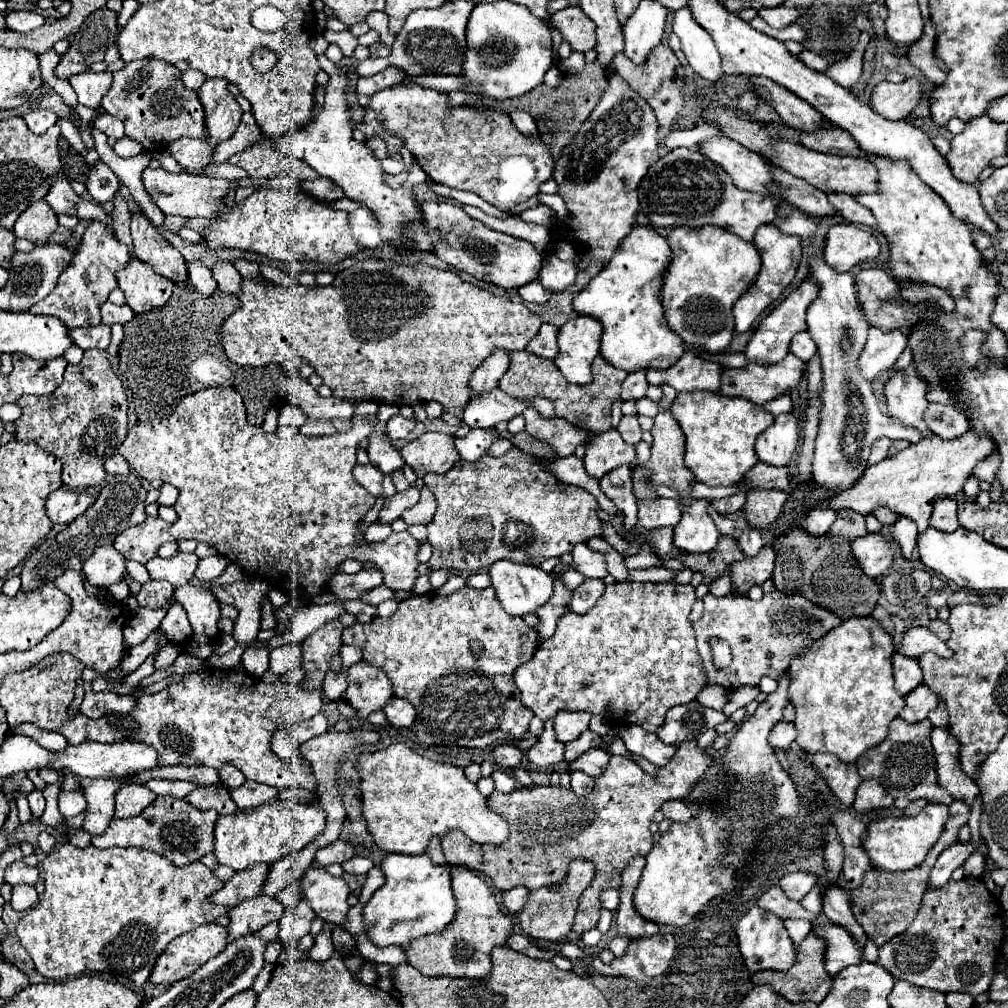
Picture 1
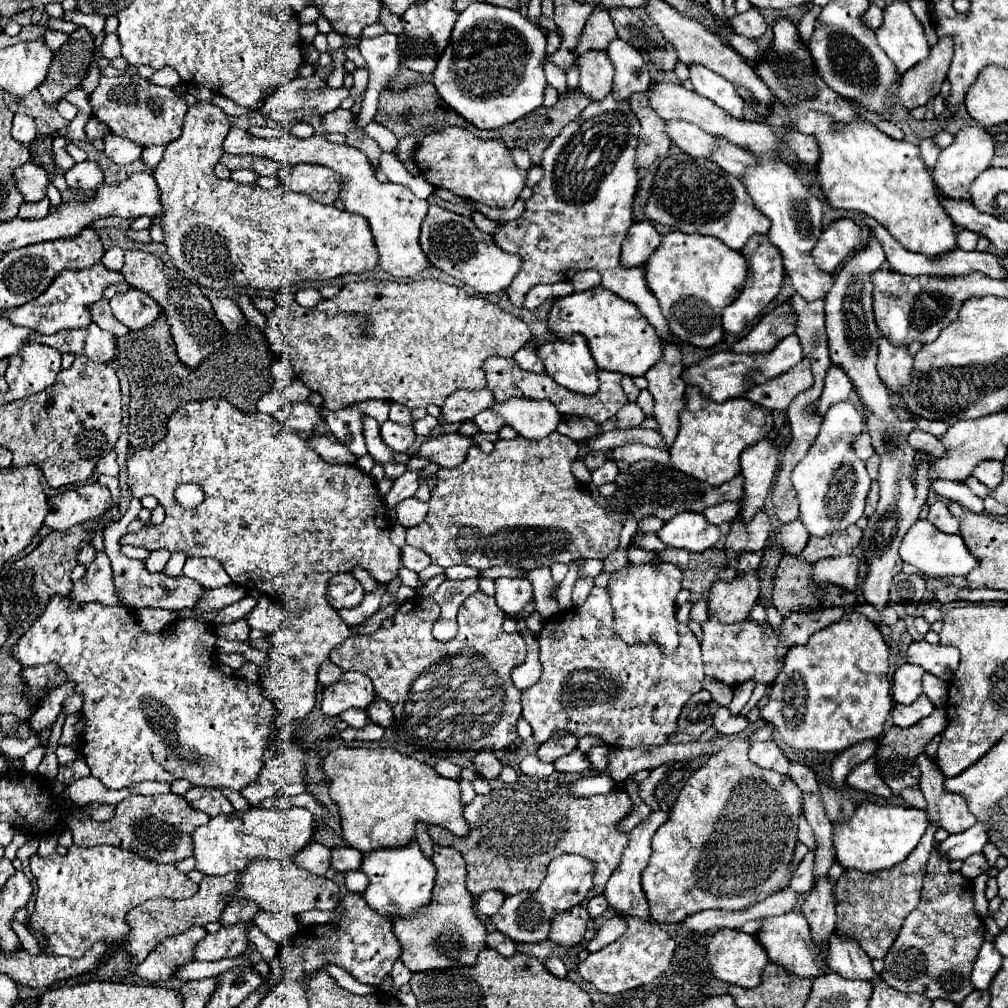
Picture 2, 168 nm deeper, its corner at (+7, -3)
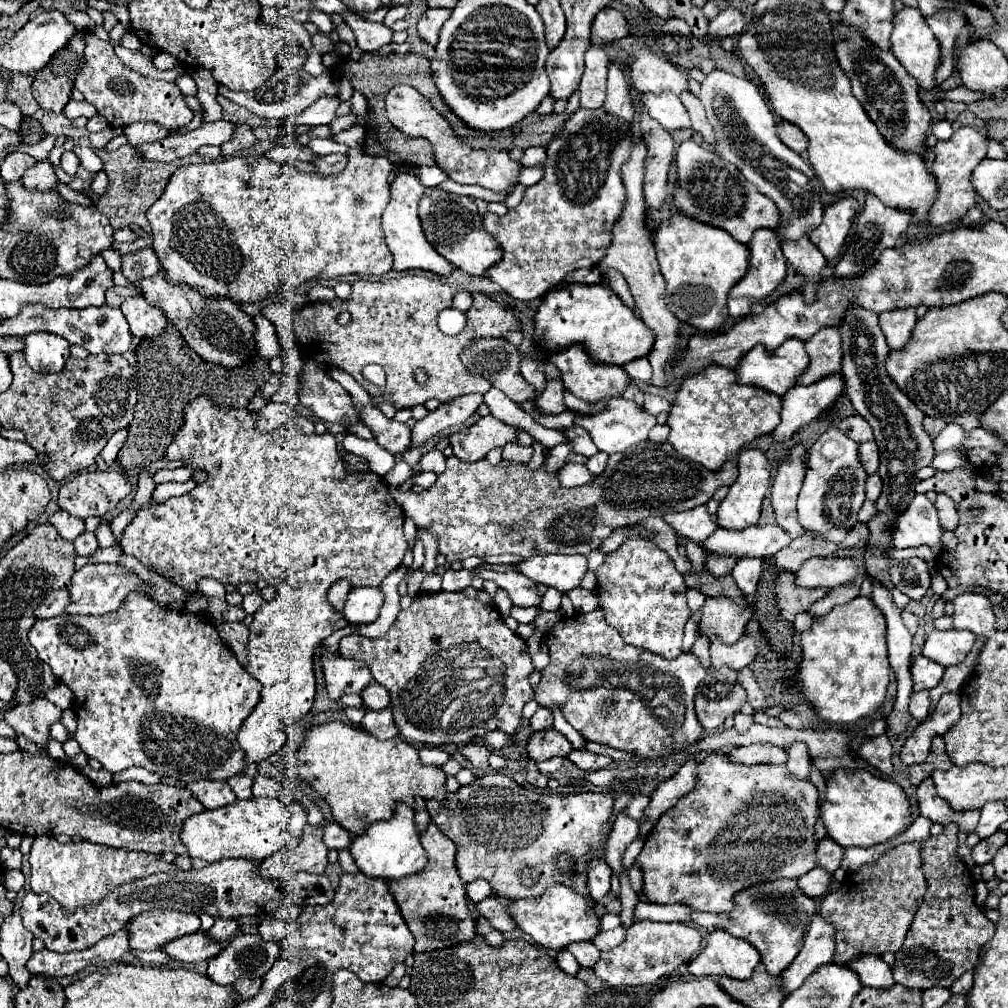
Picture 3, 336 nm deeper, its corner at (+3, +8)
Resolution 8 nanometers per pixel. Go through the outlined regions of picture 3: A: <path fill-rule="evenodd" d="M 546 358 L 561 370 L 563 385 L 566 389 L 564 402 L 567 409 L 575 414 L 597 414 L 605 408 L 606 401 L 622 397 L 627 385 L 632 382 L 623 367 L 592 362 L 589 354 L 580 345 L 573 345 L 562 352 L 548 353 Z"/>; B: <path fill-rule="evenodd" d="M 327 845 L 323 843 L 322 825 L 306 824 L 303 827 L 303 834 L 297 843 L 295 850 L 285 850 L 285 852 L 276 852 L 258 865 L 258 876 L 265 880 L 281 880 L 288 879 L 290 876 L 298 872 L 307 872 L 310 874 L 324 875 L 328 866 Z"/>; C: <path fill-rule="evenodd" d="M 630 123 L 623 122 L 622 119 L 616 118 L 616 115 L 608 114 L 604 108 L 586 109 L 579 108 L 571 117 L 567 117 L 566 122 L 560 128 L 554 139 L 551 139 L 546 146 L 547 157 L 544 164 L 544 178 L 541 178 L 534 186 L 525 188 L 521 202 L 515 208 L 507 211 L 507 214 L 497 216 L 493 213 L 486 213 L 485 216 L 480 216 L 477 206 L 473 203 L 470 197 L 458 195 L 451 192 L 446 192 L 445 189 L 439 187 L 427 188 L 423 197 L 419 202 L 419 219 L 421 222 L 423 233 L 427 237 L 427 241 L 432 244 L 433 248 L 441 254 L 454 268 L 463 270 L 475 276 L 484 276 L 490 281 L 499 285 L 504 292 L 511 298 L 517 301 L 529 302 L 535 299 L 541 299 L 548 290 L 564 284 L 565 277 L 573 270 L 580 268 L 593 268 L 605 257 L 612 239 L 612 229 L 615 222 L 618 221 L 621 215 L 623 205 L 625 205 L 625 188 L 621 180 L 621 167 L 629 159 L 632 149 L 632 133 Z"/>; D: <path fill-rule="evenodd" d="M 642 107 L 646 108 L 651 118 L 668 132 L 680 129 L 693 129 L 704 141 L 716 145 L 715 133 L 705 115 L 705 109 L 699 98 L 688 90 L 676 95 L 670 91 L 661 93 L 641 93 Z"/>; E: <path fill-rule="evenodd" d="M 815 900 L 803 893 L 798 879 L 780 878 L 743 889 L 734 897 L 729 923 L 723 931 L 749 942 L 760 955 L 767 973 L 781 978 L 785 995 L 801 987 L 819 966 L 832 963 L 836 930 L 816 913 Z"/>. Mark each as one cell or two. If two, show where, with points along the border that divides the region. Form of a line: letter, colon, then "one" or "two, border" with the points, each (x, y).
A: two, border (566, 390), (568, 389), (588, 403), (605, 401)
B: one
C: two, border (482, 216), (484, 229), (501, 250), (500, 258), (484, 275)
D: two, border (678, 95), (677, 97), (686, 110), (692, 127)
E: two, border (816, 913), (809, 922), (800, 950), (778, 975)

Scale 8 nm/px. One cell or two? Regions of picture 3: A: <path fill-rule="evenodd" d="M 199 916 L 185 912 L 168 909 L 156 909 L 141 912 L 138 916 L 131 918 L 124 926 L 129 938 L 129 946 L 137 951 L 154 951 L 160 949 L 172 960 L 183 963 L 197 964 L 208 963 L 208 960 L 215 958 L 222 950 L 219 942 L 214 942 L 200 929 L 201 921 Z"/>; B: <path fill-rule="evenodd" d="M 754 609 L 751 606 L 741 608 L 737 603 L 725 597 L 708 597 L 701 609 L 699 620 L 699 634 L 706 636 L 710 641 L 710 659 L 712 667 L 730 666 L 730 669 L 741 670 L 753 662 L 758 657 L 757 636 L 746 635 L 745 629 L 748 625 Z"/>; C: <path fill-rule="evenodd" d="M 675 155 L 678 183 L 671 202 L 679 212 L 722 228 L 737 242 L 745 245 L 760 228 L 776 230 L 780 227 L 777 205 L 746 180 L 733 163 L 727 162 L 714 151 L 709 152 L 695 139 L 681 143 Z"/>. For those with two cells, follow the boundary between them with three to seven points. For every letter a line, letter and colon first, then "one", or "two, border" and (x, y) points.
A: two, border (200, 929), (194, 933), (181, 935), (165, 943), (160, 949)
B: two, border (745, 635), (741, 635), (732, 644), (726, 644), (717, 638), (710, 641)
C: one

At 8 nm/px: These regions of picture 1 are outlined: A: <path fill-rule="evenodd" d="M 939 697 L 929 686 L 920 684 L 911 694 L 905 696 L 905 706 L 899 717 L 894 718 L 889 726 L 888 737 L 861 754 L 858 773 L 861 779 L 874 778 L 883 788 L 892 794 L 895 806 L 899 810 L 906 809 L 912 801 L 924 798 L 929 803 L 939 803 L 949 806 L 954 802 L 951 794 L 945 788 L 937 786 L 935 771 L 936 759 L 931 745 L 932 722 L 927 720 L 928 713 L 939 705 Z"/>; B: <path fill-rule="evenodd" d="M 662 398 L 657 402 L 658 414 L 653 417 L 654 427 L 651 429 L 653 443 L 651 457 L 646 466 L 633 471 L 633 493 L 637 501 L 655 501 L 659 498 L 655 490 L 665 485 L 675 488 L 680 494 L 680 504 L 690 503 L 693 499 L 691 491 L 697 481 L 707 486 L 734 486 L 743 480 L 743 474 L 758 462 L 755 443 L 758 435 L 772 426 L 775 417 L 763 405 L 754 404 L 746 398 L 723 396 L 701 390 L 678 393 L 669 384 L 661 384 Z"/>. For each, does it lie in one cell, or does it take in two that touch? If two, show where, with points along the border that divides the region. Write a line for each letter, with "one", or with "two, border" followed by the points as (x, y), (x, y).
A: two, border (899, 717), (908, 722), (926, 719)
B: two, border (679, 393), (671, 403), (670, 411), (683, 432), (683, 463), (697, 480)

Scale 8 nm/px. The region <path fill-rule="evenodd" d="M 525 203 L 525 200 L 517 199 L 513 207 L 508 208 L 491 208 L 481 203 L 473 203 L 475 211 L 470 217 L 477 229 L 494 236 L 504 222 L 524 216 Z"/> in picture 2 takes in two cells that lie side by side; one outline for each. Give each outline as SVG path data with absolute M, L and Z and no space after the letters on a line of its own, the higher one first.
M517 199L513 207L508 208L491 208L481 203L473 203L473 208L491 220L504 223L524 216L525 203L525 200Z
M474 211L474 213L470 216L473 220L473 224L477 226L477 229L488 233L489 235L494 236L495 232L498 231L498 228L502 227L502 222L491 220L480 211Z

